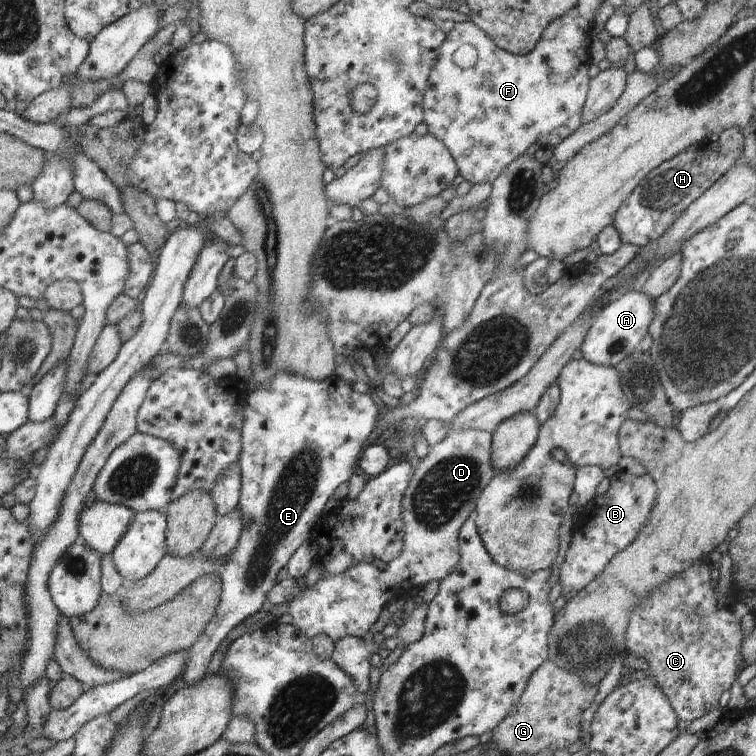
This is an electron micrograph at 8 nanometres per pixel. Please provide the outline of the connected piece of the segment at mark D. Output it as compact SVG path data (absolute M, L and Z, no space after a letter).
M466 429L450 432L435 444L413 472L401 502L405 524L402 554L391 560L386 570L380 570L372 563L358 563L341 575L328 575L319 579L314 587L307 586L300 597L288 604L288 612L294 618L292 625L310 639L317 634L328 635L334 642L345 636L363 639L390 599L400 595L407 596L413 589L421 588L430 581L440 582L454 572L460 560L459 532L464 521L474 515L476 501L482 489L486 488L496 474L491 461L491 436L486 431Z

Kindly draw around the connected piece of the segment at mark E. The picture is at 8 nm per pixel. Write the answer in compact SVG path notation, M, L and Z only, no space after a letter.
M280 371L267 383L257 386L253 391L248 392L247 398L243 412L245 425L241 430L241 453L238 462L241 474L241 489L237 504L237 510L241 513L245 523L241 530L238 544L235 546L235 549L226 556L224 567L219 575L221 578L221 597L215 615L206 625L204 632L200 634L198 640L191 646L190 650L188 650L190 653L190 660L187 662L184 674L182 675L186 687L189 685L196 685L205 676L212 654L216 652L216 648L218 648L220 642L222 642L222 640L228 636L230 630L235 626L238 626L242 620L252 616L252 614L257 613L258 610L260 610L264 601L267 600L267 594L277 583L276 576L278 576L278 572L288 564L289 558L292 558L292 555L298 550L298 548L300 548L300 546L302 546L302 544L304 544L304 542L311 540L310 532L312 531L314 524L316 524L323 515L322 511L324 510L324 506L326 506L326 502L328 502L328 498L335 494L335 490L342 483L348 483L354 472L359 471L358 466L361 452L367 446L366 440L368 440L368 437L377 430L380 416L378 414L378 409L376 409L376 404L370 397L369 393L362 394L354 392L348 381L344 381L335 375L321 381L315 381L306 378L305 376L297 375L296 373Z

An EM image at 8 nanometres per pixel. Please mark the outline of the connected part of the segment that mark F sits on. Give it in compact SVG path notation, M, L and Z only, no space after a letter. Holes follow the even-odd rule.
M574 7L562 16L555 18L547 27L540 40L535 44L535 47L526 54L515 55L511 52L501 49L494 44L494 41L483 31L480 30L472 22L455 23L454 28L451 31L445 33L444 42L438 47L438 58L429 72L428 88L424 93L423 107L424 118L423 120L428 126L429 133L435 136L442 144L450 151L452 158L456 161L459 174L464 177L464 180L468 180L472 185L481 185L484 183L494 182L504 168L508 166L513 160L516 160L520 155L524 155L524 152L532 146L532 144L541 144L545 146L556 146L559 142L562 142L565 138L568 138L577 128L582 124L582 111L585 105L587 92L589 89L588 69L592 64L591 54L589 53L589 46L594 39L592 33L592 22L587 21L580 13L579 10ZM464 44L472 44L476 48L478 53L477 62L474 66L469 68L462 68L456 62L454 62L454 52L464 46Z

